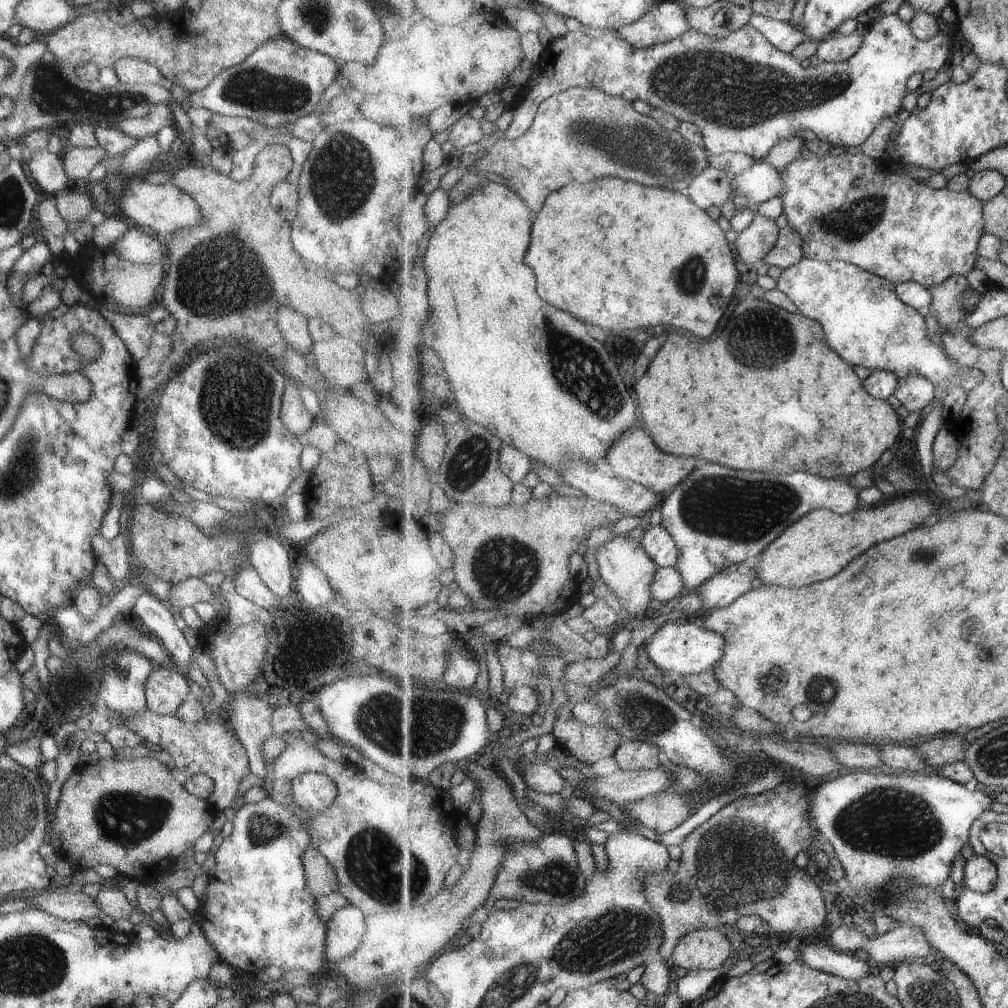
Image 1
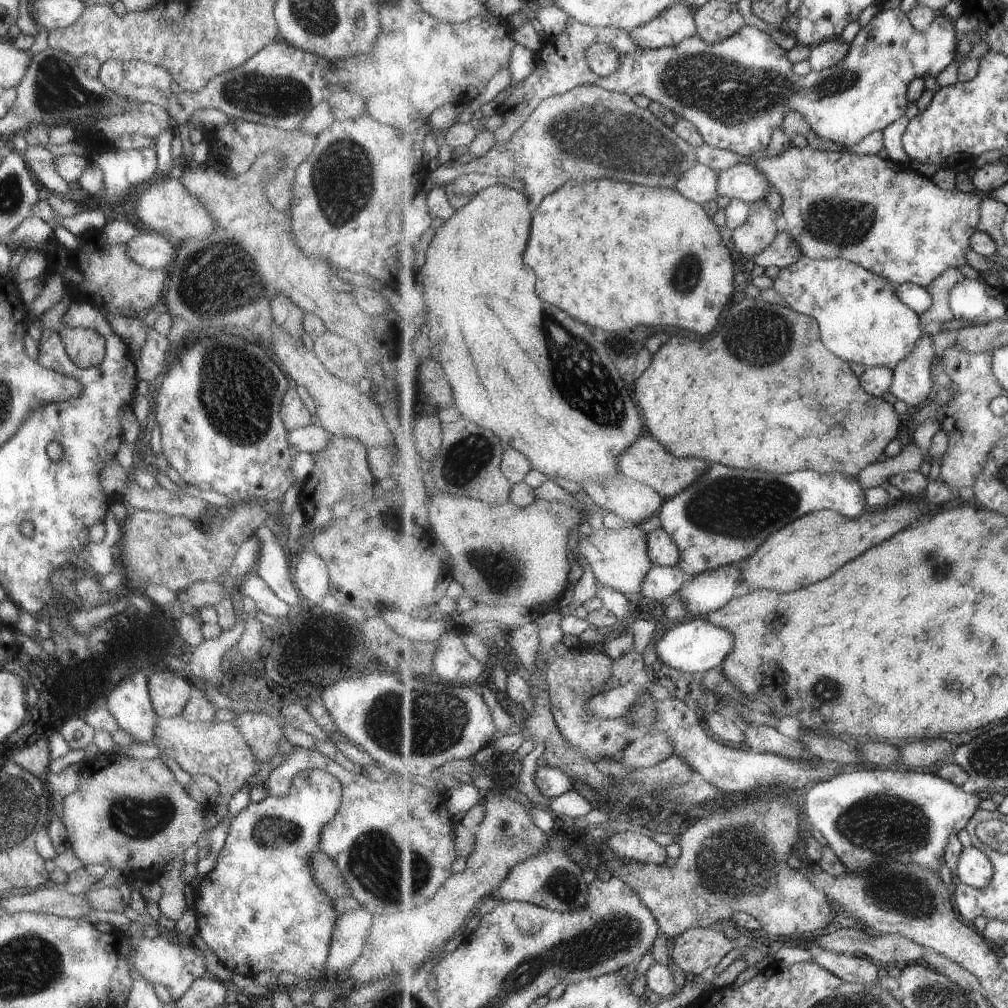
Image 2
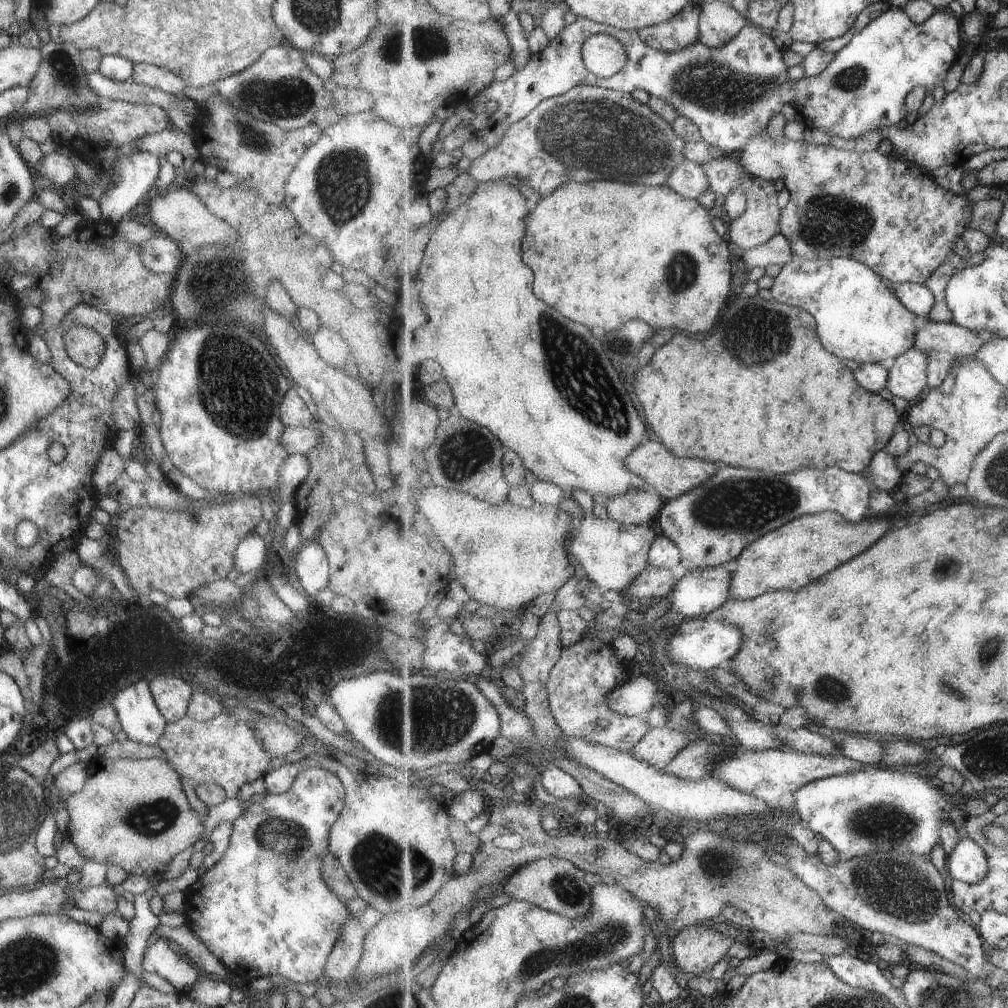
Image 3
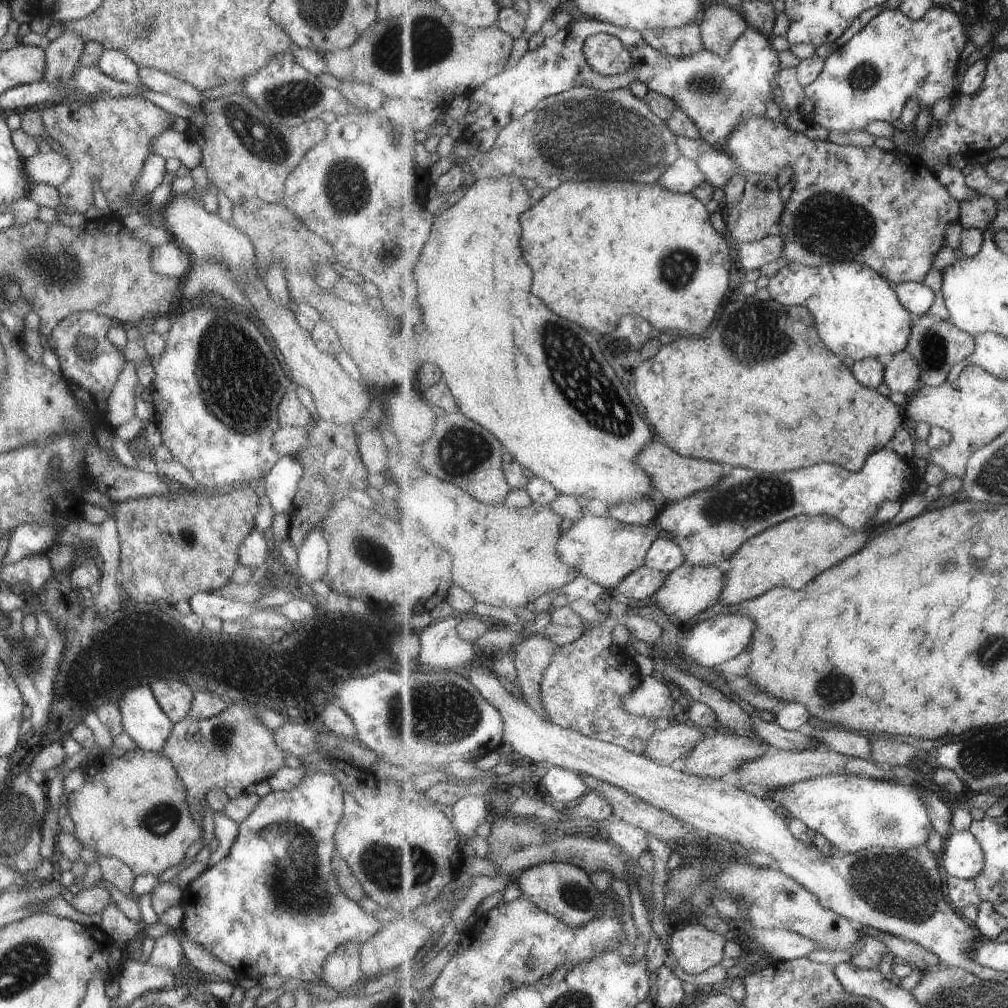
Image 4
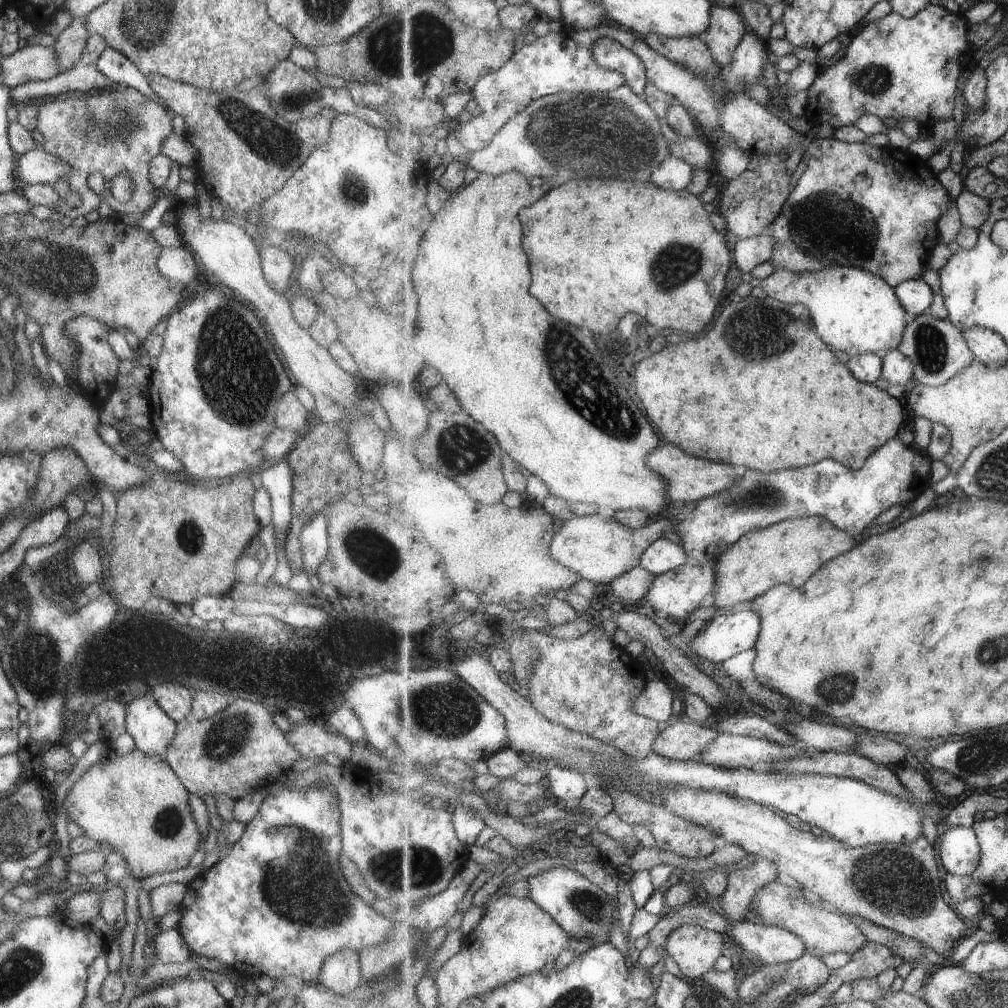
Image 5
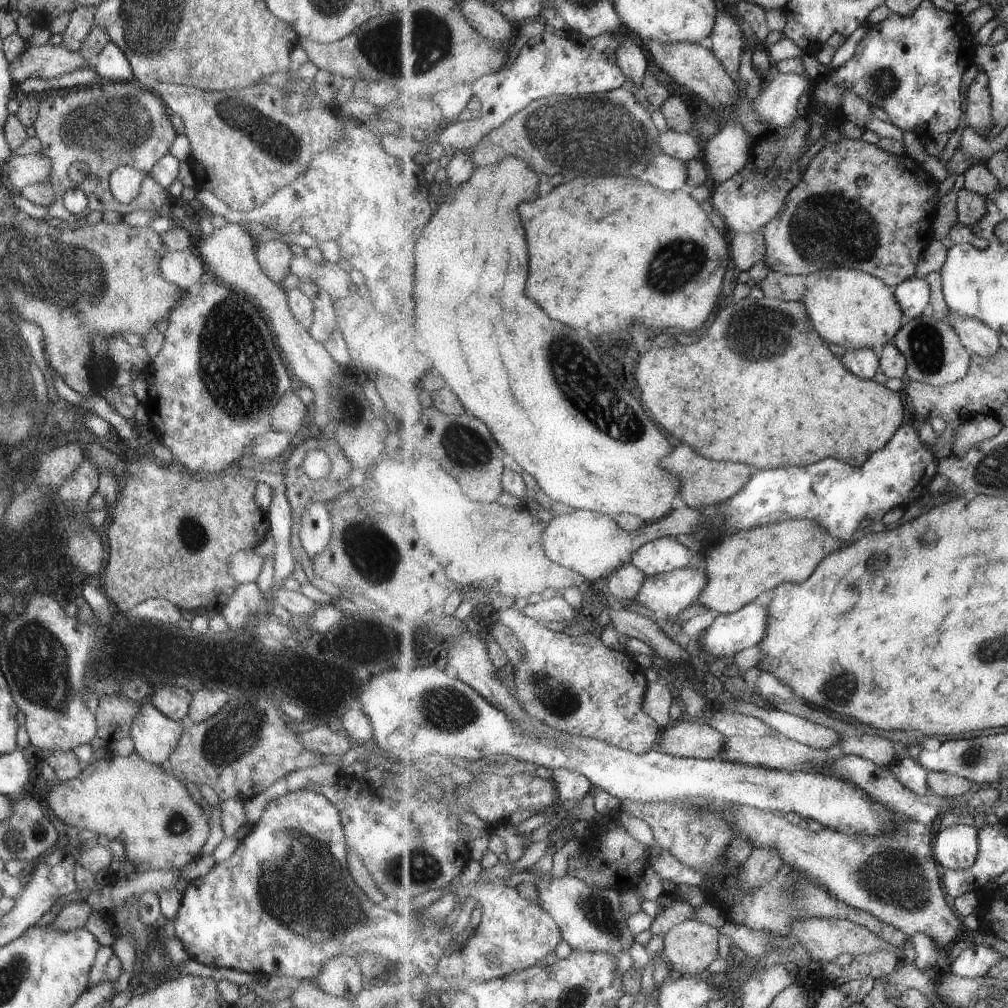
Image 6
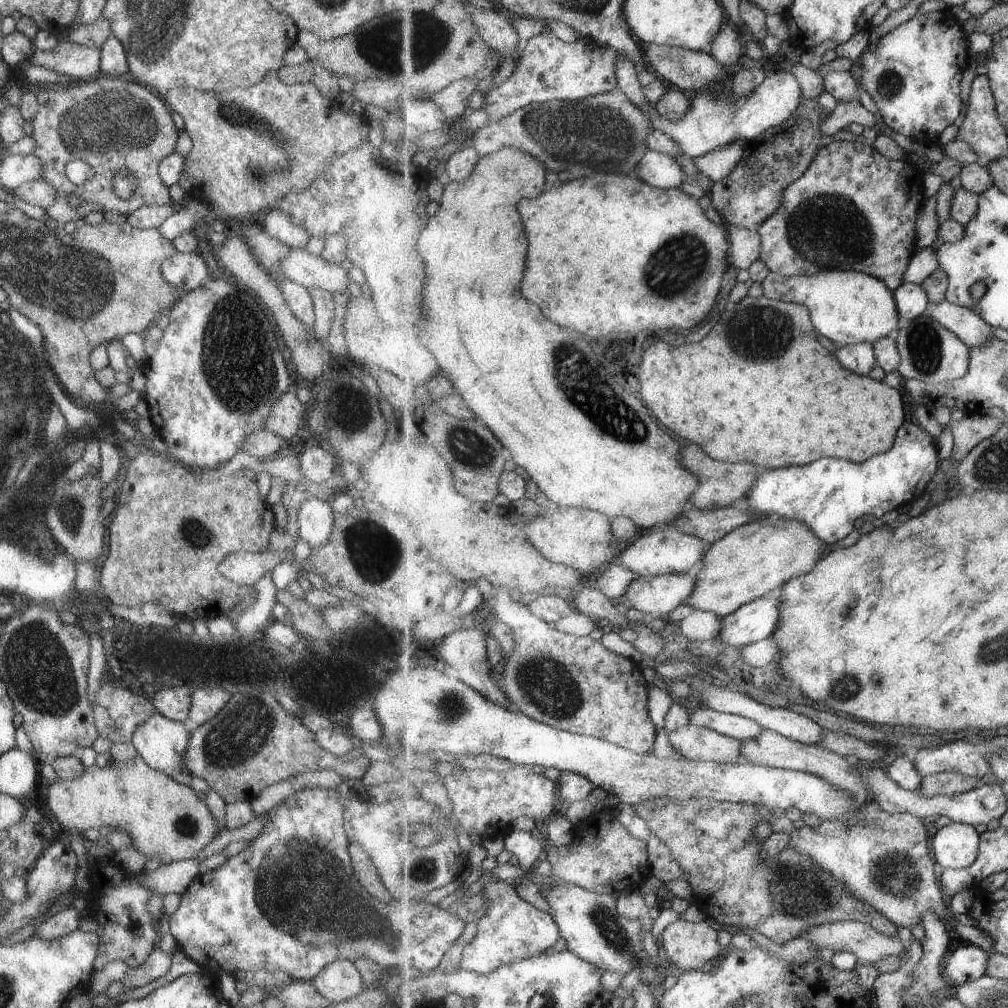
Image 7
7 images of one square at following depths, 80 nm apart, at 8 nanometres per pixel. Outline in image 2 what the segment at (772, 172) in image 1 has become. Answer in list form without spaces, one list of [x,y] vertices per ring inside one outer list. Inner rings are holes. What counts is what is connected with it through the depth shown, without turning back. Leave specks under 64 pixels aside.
[[[744,161],[727,170],[717,170],[717,174],[719,196],[737,198],[751,204],[775,192],[765,172],[754,162]]]

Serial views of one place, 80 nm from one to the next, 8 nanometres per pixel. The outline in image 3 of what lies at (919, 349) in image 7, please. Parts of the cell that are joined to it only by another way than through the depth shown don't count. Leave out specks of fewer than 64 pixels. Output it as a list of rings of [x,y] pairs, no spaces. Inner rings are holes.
[[[928,320],[924,330],[919,330],[916,336],[916,346],[925,351],[928,360],[929,388],[938,389],[945,378],[949,376],[950,366],[957,357],[975,357],[981,347],[993,339],[995,334],[989,331],[974,331],[961,325],[951,323],[937,323]]]

